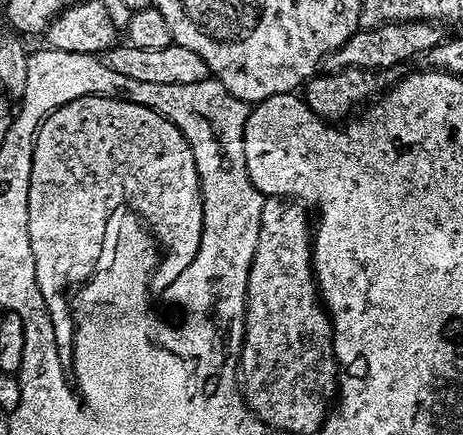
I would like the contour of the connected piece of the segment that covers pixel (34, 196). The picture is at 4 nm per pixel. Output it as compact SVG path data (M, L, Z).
M85 95L76 101L68 101L68 105L57 107L57 109L38 126L38 136L34 138L32 177L28 185L28 237L32 245L32 257L34 258L34 268L36 269L36 285L40 285L40 293L44 297L44 305L48 309L48 317L52 321L54 340L58 346L58 359L64 365L70 365L74 362L74 316L72 314L71 304L68 302L68 295L66 299L66 286L68 286L69 283L81 285L94 274L94 268L98 260L103 258L104 255L104 236L107 234L108 224L111 222L111 220L109 221L110 214L112 214L122 202L126 202L127 205L130 206L127 208L142 220L150 234L153 235L155 244L157 244L159 248L164 249L161 252L157 267L154 268L151 274L149 286L153 288L155 292L157 292L156 290L158 290L158 293L165 292L166 288L172 285L172 281L176 281L176 277L180 277L180 273L184 273L184 269L188 269L188 265L192 265L192 261L200 249L202 226L204 225L202 186L198 184L196 161L192 157L192 149L188 145L184 133L180 133L180 129L171 119L167 119L165 115L161 115L161 113L154 110L154 108L145 107L139 103L133 103L131 99L124 99L112 95Z

